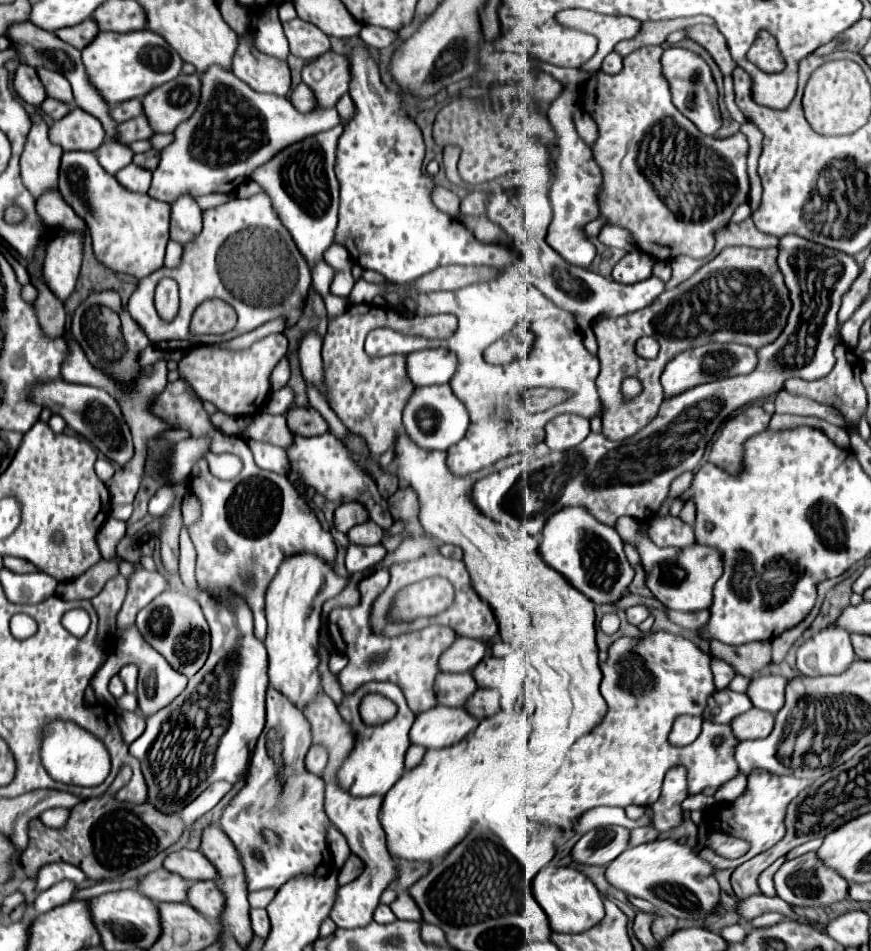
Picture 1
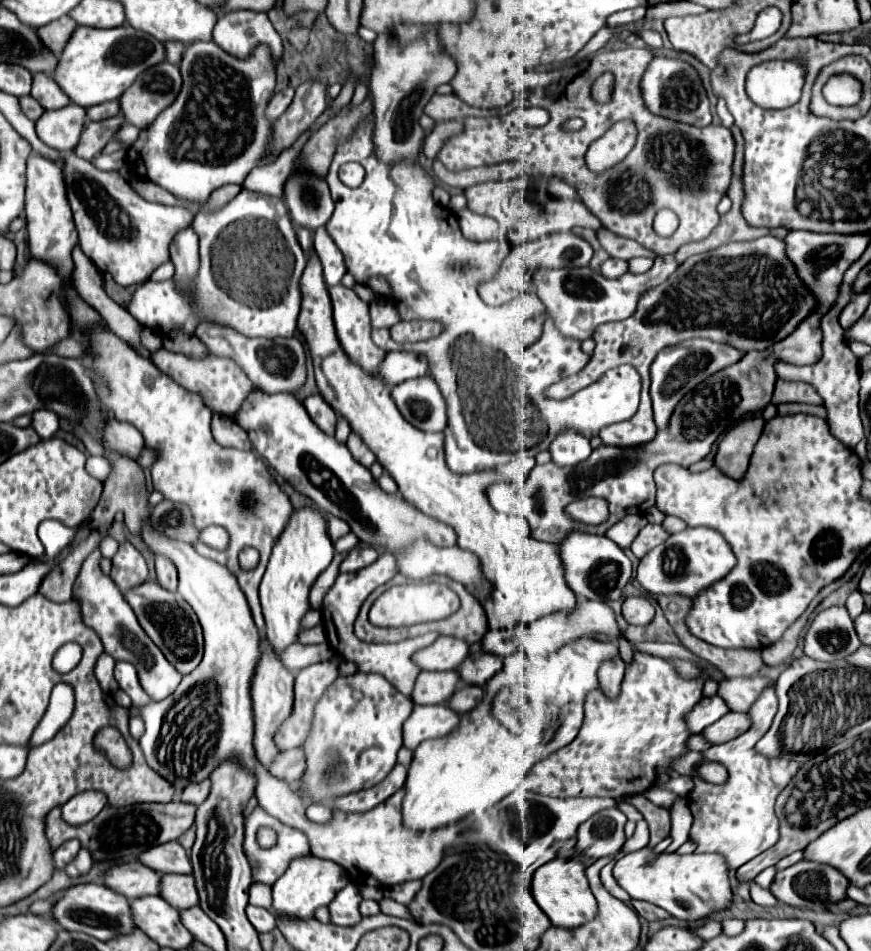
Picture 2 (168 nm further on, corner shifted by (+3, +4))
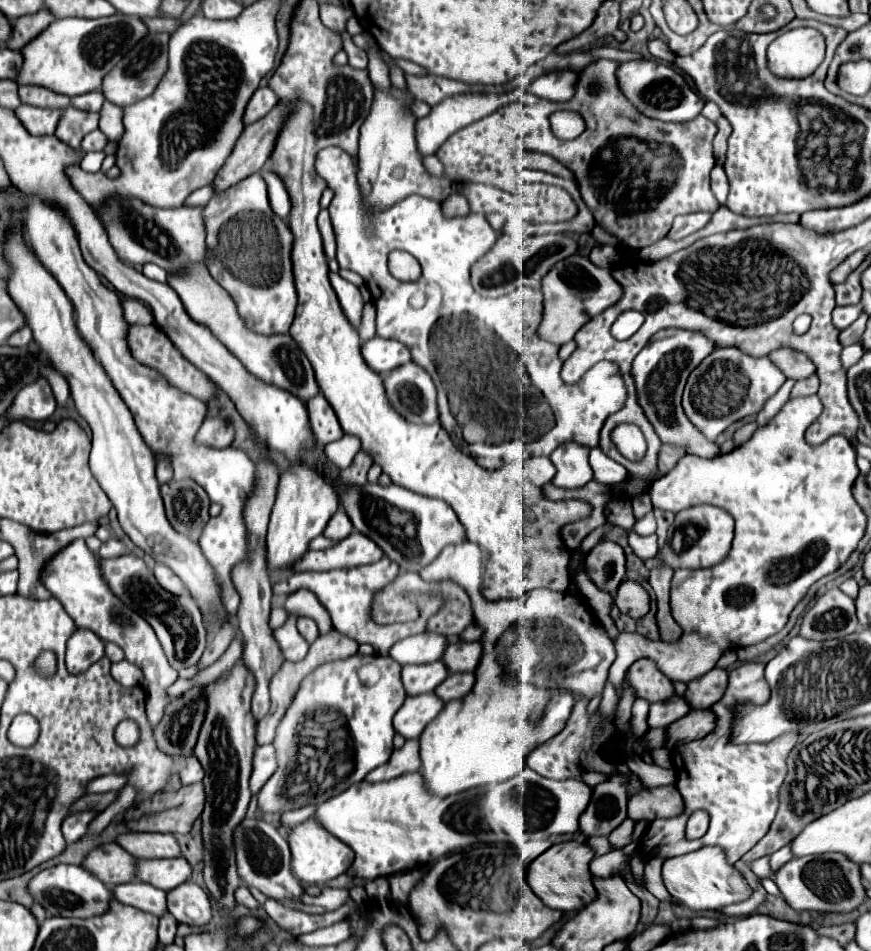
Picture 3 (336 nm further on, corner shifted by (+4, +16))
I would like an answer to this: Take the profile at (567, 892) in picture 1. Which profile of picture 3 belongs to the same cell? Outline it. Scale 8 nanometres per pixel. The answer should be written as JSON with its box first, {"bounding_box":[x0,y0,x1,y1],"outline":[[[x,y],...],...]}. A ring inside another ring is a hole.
{"bounding_box":[528,840,596,912],"outline":[[[574,840],[554,844],[530,864],[528,884],[548,908],[562,910],[562,912],[578,912],[596,898],[592,874],[588,870],[588,864],[592,858],[594,858],[594,850],[588,844],[574,842]]]}

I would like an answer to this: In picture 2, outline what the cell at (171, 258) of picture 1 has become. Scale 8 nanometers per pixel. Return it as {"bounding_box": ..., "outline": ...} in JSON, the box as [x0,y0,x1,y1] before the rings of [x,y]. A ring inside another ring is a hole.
{"bounding_box":[151,260,175,280],"outline":[[[167,260],[165,264],[161,264],[161,266],[151,274],[151,280],[169,280],[169,278],[173,278],[173,274],[175,274],[175,266],[173,266],[171,260]]]}

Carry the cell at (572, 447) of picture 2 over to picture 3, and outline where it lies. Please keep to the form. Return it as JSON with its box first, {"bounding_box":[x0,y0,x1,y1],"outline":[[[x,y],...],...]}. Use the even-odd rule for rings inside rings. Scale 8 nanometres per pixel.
{"bounding_box":[550,442,592,490],"outline":[[[566,442],[558,446],[550,456],[550,460],[554,462],[558,470],[552,484],[564,490],[582,488],[584,484],[588,484],[592,480],[592,468],[588,464],[588,454],[590,454],[588,448],[574,444],[574,442]]]}

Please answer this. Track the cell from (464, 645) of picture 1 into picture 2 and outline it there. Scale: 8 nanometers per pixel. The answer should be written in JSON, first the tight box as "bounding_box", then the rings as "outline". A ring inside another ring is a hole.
{"bounding_box":[413,636,469,670],"outline":[[[439,636],[431,646],[419,650],[413,658],[423,670],[457,670],[469,656],[469,644],[459,638]]]}

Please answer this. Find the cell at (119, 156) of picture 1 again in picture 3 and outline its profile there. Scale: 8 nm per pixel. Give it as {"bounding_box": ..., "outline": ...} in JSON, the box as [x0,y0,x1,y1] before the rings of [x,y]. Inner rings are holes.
{"bounding_box":[80,152,104,172],"outline":[[[88,152],[82,162],[80,162],[80,168],[84,172],[100,172],[100,166],[102,166],[102,160],[104,160],[104,152]]]}

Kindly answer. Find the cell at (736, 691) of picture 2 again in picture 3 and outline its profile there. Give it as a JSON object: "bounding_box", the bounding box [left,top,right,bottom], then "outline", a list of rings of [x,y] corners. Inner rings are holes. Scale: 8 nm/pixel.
{"bounding_box":[684,668,728,710],"outline":[[[712,668],[710,672],[706,672],[706,676],[700,676],[698,680],[690,680],[686,684],[684,700],[690,700],[692,710],[710,708],[710,704],[720,700],[726,682],[728,682],[728,672],[722,668]]]}

